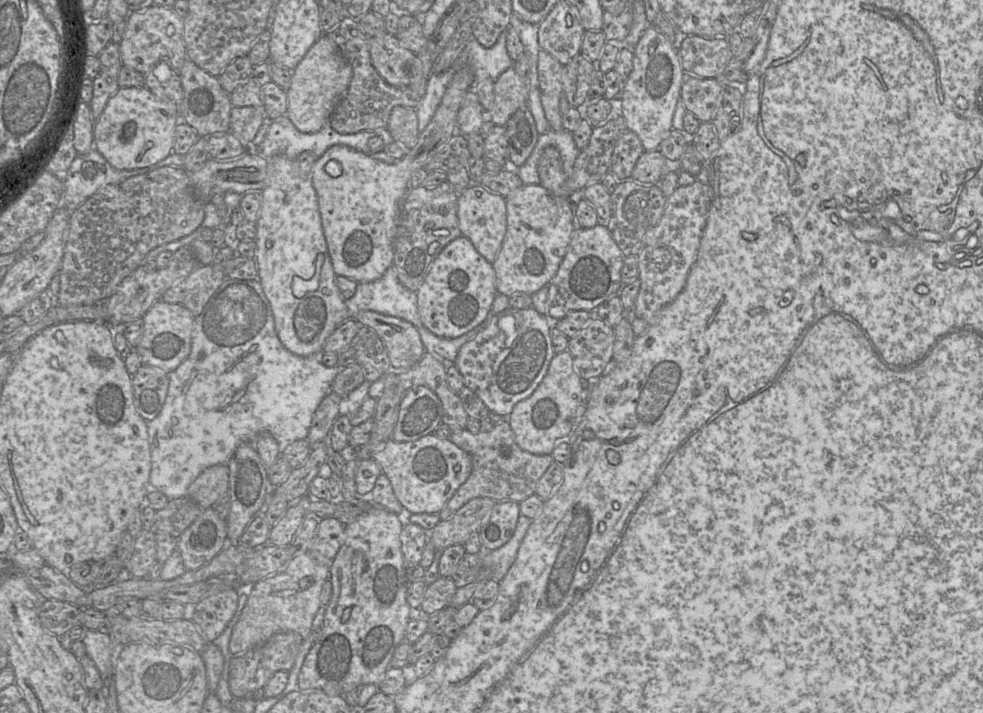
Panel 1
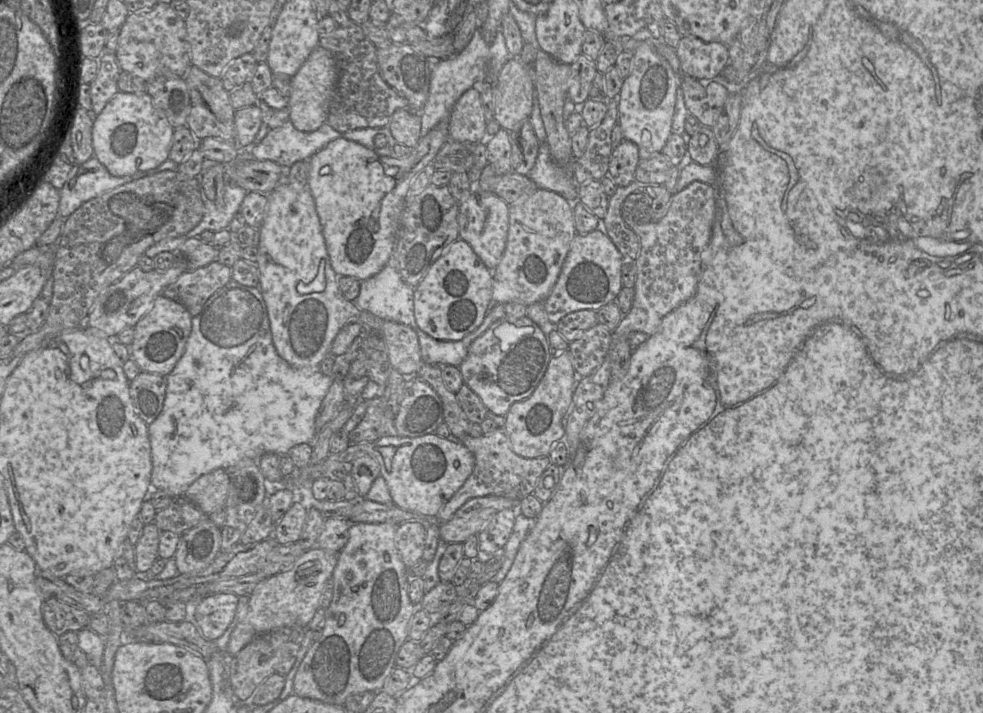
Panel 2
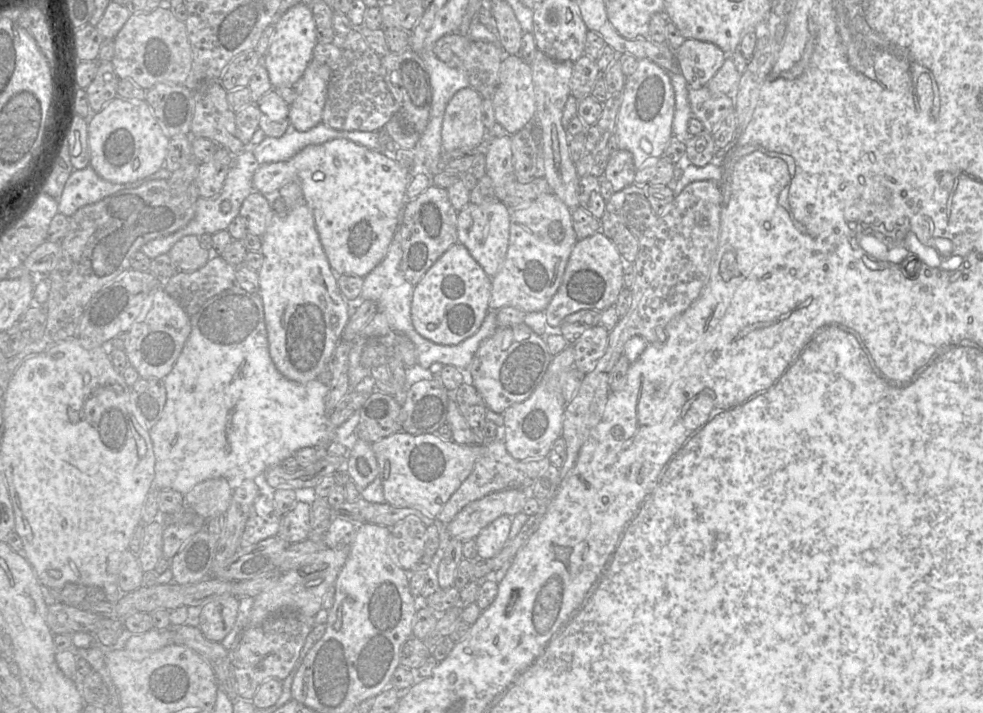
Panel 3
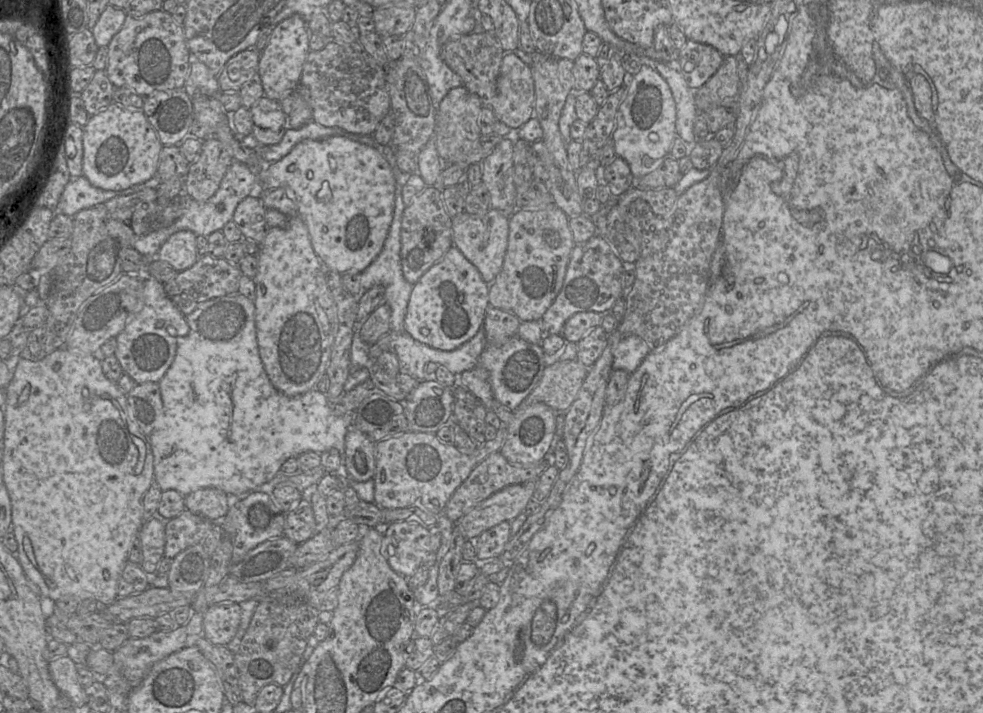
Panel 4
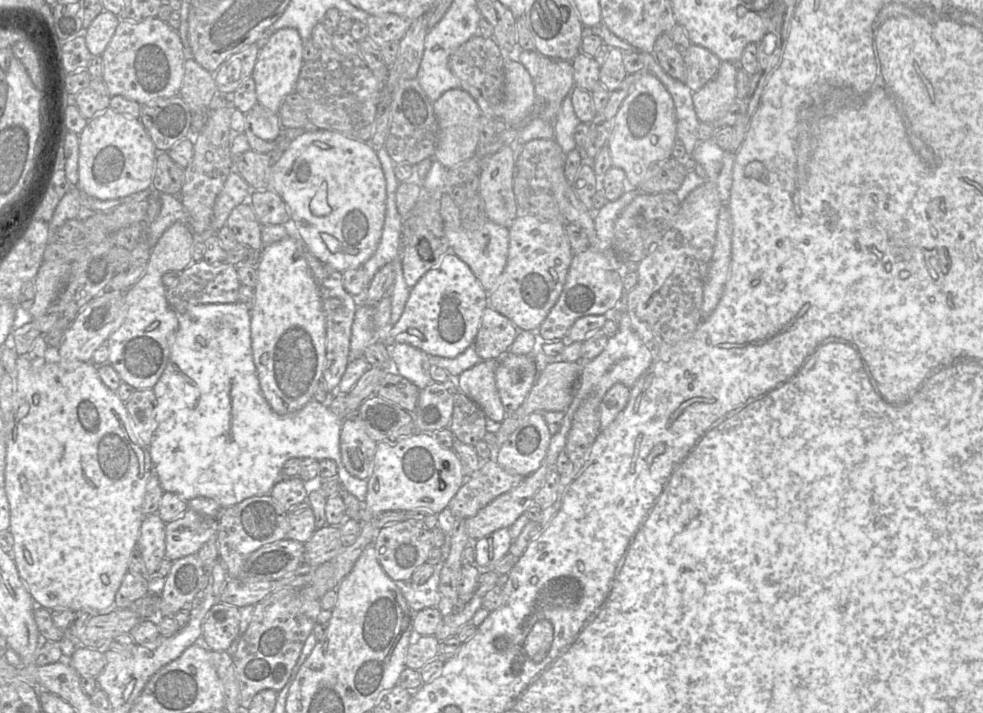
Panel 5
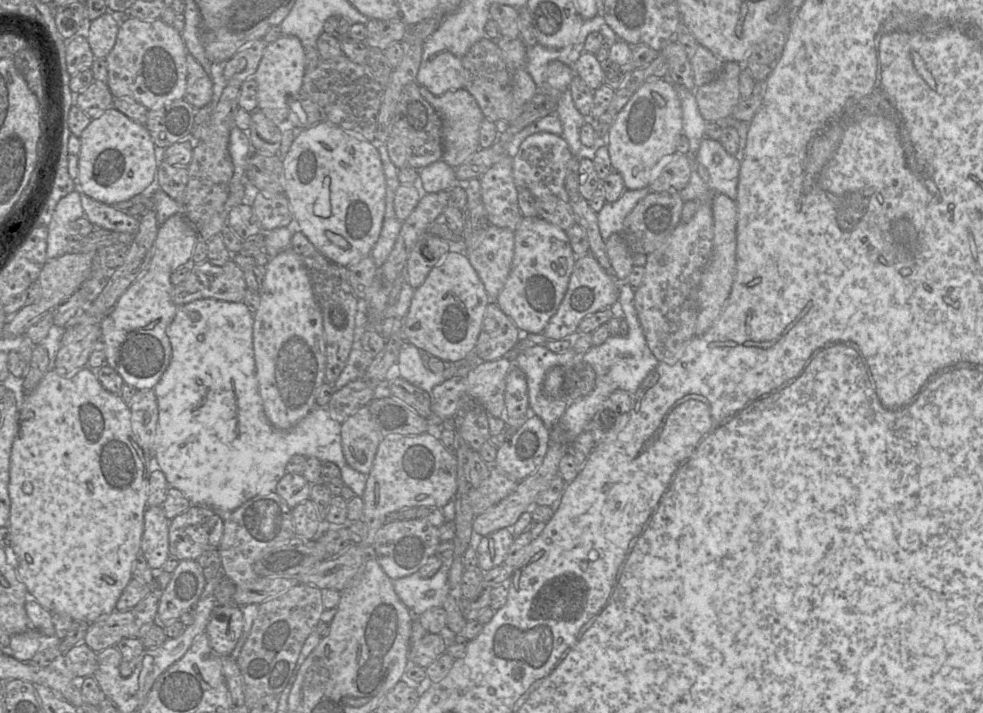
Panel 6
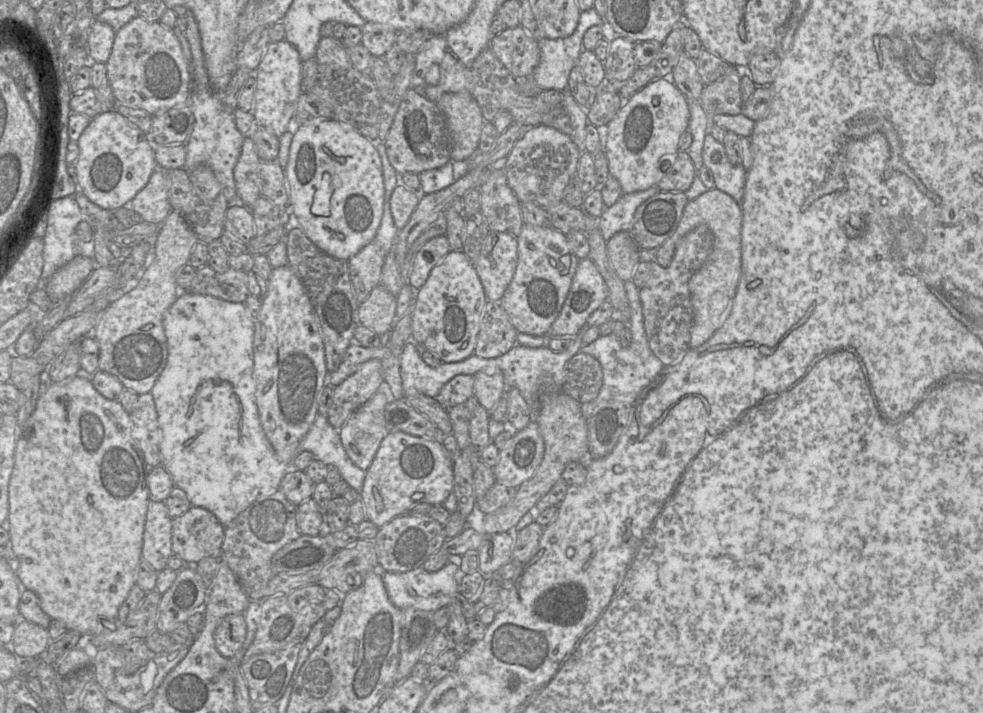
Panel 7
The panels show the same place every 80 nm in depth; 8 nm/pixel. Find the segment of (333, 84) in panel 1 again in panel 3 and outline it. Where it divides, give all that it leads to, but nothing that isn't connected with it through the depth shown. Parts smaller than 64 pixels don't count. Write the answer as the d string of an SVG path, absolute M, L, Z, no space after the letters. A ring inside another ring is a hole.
M312 59L294 85L296 98L290 105L289 123L296 130L305 132L322 122L329 78L329 67Z

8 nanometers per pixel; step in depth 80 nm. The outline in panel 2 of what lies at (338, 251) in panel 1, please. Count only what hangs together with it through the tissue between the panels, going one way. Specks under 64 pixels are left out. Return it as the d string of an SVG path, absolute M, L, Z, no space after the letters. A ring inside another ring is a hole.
M445 119L421 137L404 158L379 156L357 142L338 138L308 159L308 189L315 201L331 266L338 276L364 281L383 269L395 248L399 219L409 195L410 185L415 176L432 162L448 139L448 120Z

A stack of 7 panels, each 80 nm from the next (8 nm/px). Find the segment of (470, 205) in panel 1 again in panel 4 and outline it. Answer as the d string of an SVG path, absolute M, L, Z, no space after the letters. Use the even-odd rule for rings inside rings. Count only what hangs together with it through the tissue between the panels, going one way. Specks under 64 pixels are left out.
M490 208L484 215L465 211L452 218L453 246L478 269L483 280L491 284L500 273L508 247L509 218L502 212Z

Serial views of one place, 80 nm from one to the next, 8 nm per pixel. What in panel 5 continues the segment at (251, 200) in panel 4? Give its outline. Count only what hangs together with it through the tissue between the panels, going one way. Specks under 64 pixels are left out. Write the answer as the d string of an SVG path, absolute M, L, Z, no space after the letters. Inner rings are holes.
M241 203L236 206L231 211L226 224L234 233L238 243L262 251L262 225L259 223L252 205Z

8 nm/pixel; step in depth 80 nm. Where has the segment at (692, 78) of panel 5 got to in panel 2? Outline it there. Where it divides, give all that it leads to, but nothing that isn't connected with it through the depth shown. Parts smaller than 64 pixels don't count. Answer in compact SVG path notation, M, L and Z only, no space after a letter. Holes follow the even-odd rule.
M682 36L676 54L682 76L698 80L722 79L722 71L729 62L727 44L705 42L695 36Z

